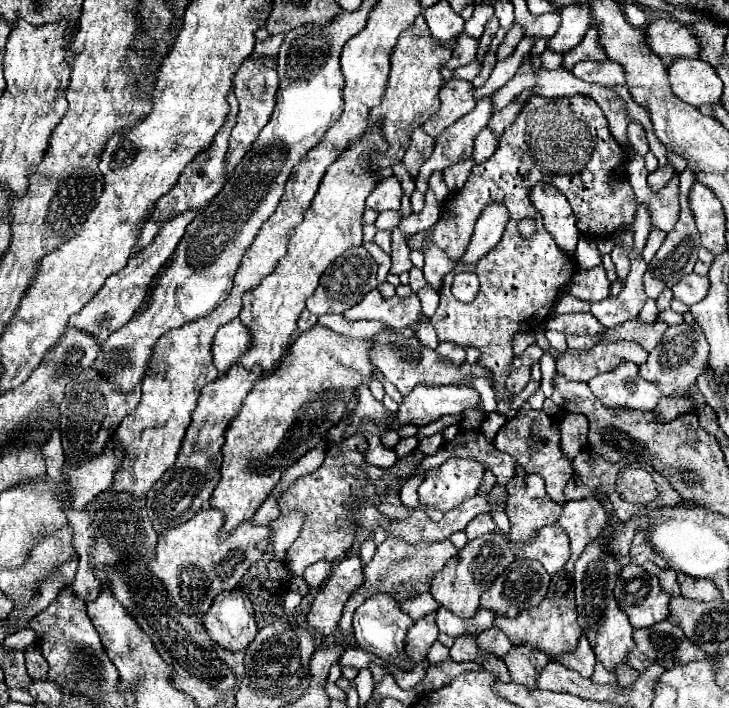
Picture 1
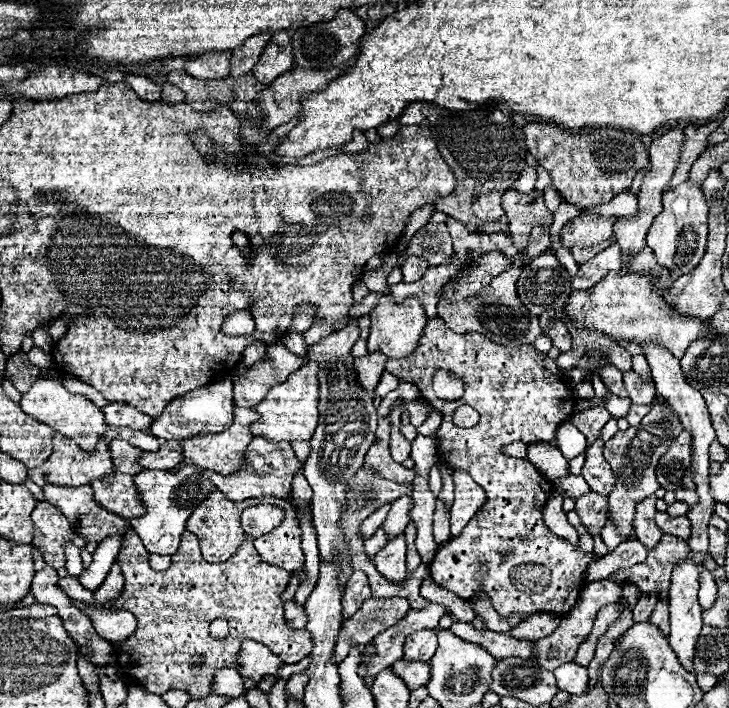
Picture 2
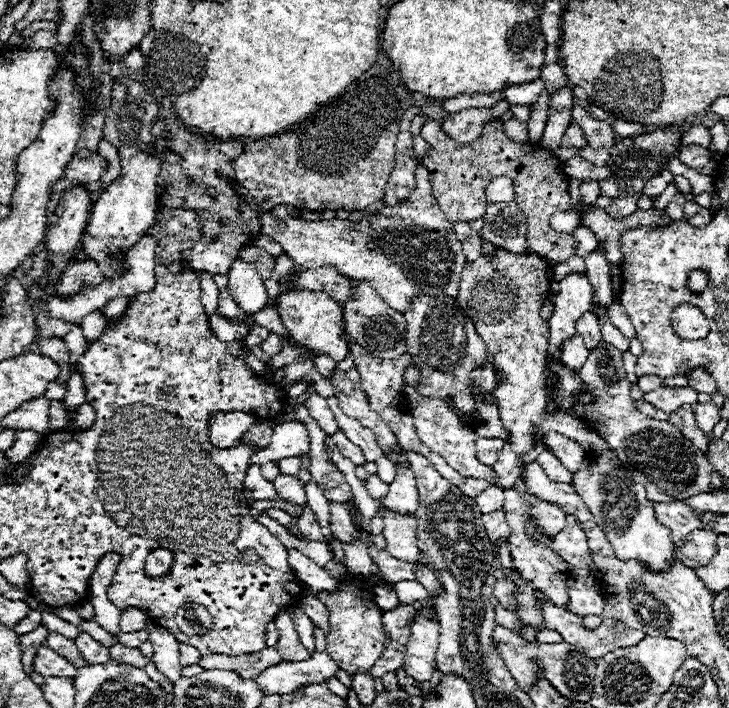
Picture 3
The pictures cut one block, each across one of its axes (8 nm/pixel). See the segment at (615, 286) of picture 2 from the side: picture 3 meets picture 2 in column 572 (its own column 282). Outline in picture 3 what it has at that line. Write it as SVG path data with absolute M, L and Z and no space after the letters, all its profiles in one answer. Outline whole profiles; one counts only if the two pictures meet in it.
M292 290L292 292L282 292L276 300L276 310L278 316L286 328L286 332L300 344L306 346L314 352L326 354L332 360L340 362L348 354L348 342L340 338L340 330L344 328L344 314L342 306L332 300L328 294L320 292L310 292L310 290Z

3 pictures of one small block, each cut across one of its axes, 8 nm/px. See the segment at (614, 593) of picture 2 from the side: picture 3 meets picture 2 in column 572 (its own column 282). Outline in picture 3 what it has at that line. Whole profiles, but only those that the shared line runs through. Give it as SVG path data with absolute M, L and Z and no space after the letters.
M280 608L276 618L274 618L274 624L278 628L278 652L280 656L284 656L284 660L290 660L290 662L300 662L300 660L306 660L308 658L308 652L306 648L302 646L300 642L300 636L294 628L294 622L290 618L290 612L286 608Z

